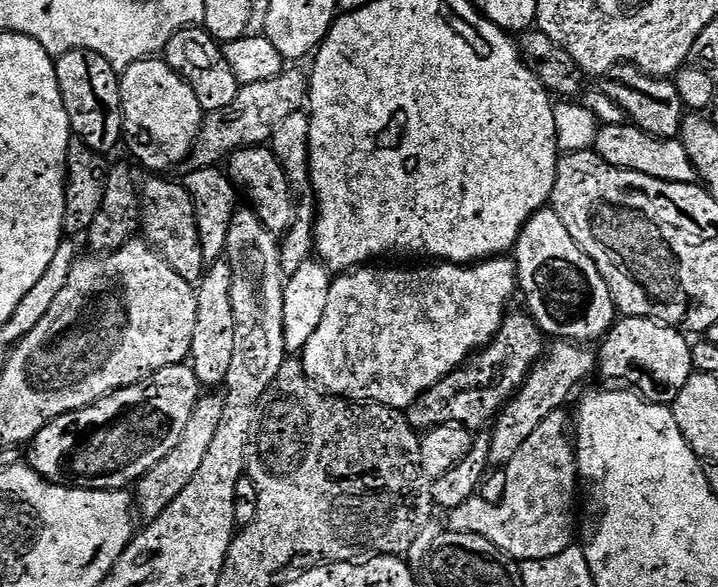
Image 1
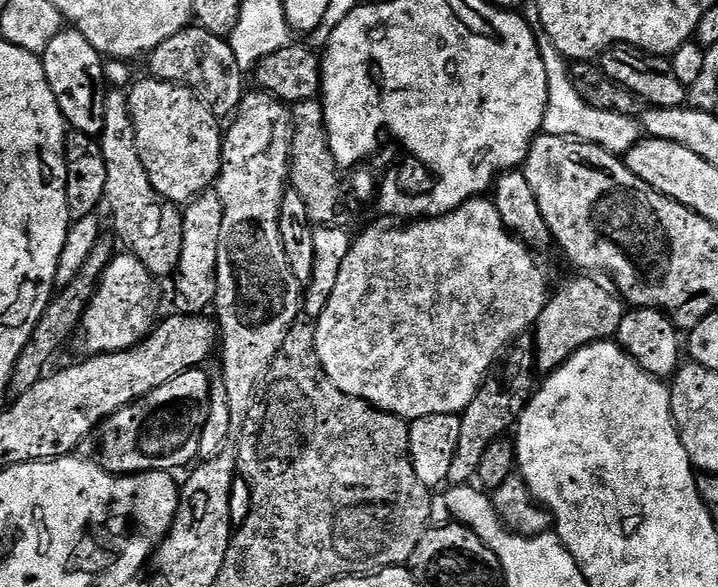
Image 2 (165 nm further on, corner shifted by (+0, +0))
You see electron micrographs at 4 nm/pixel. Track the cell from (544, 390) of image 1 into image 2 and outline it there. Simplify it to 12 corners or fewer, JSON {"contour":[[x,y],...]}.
{"contour":[[576,274],[534,323],[534,364],[553,372],[619,333],[626,304]]}

